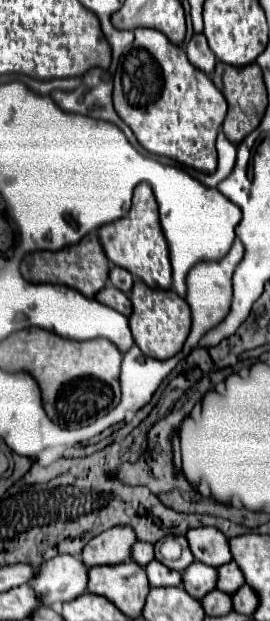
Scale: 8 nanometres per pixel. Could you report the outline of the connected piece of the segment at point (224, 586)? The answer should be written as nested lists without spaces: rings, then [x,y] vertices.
[[[234,561],[218,567],[218,585],[216,589],[224,591],[224,593],[234,593],[238,587],[244,585],[244,575],[238,569],[238,565]]]

